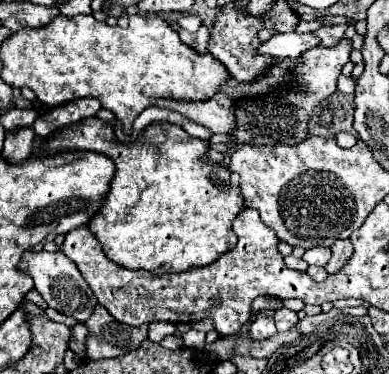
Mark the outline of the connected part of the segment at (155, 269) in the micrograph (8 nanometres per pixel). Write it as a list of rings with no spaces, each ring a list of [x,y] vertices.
[[[98,117],[82,119],[52,133],[42,141],[42,155],[60,151],[98,151],[110,157],[116,165],[110,189],[104,195],[100,209],[88,221],[88,229],[100,241],[106,257],[126,269],[144,269],[156,275],[180,273],[190,267],[204,267],[214,263],[216,257],[226,253],[236,245],[236,235],[232,231],[234,217],[244,209],[244,201],[238,187],[230,187],[230,173],[222,165],[208,165],[200,157],[206,153],[206,143],[190,137],[180,125],[168,121],[156,121],[148,125],[134,143],[120,143],[110,125]]]

